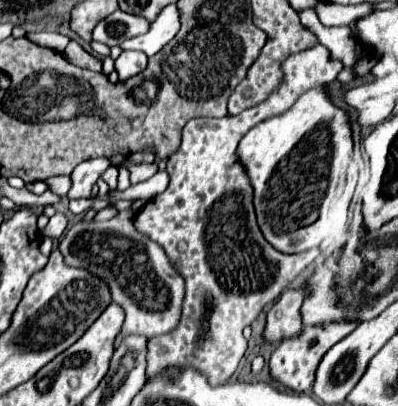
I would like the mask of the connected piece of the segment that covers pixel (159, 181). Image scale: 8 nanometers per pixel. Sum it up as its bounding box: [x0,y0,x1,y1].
[109,171,169,205]

